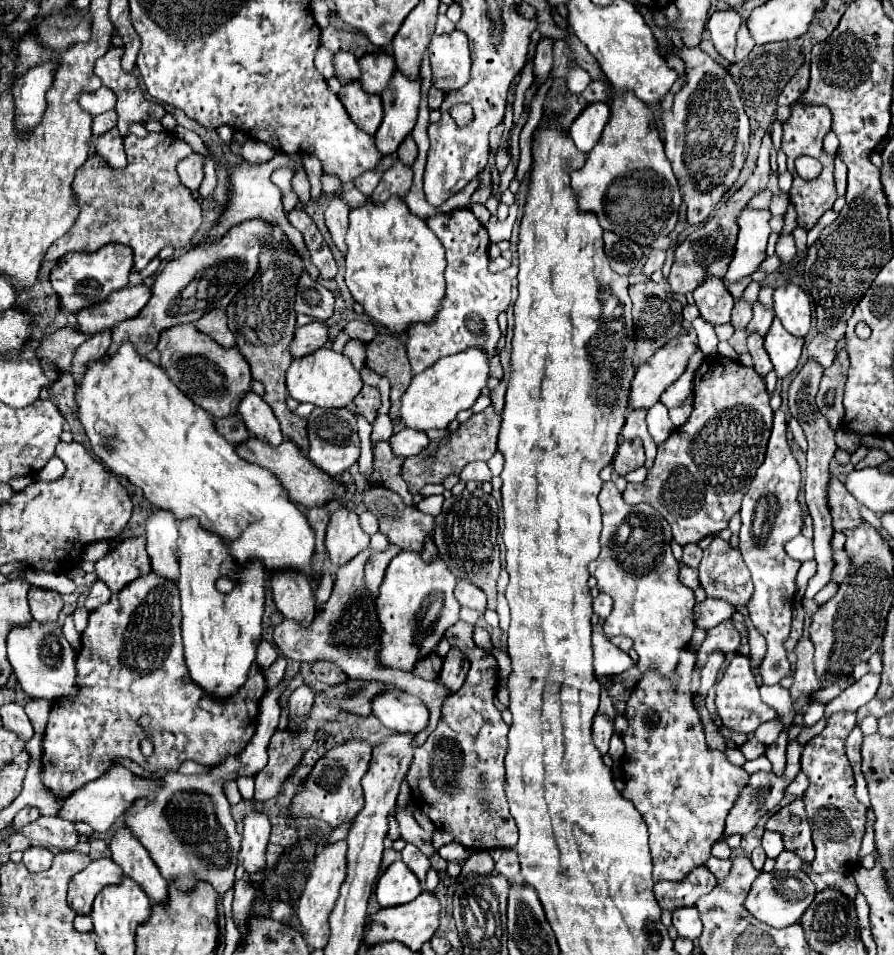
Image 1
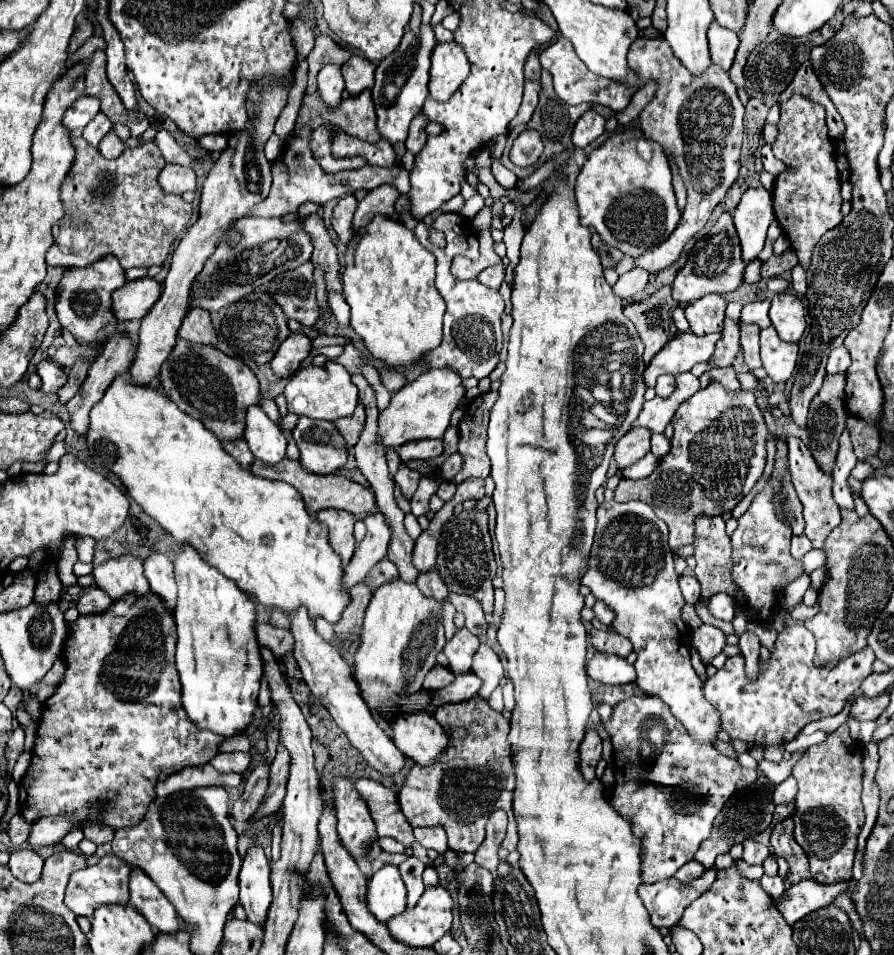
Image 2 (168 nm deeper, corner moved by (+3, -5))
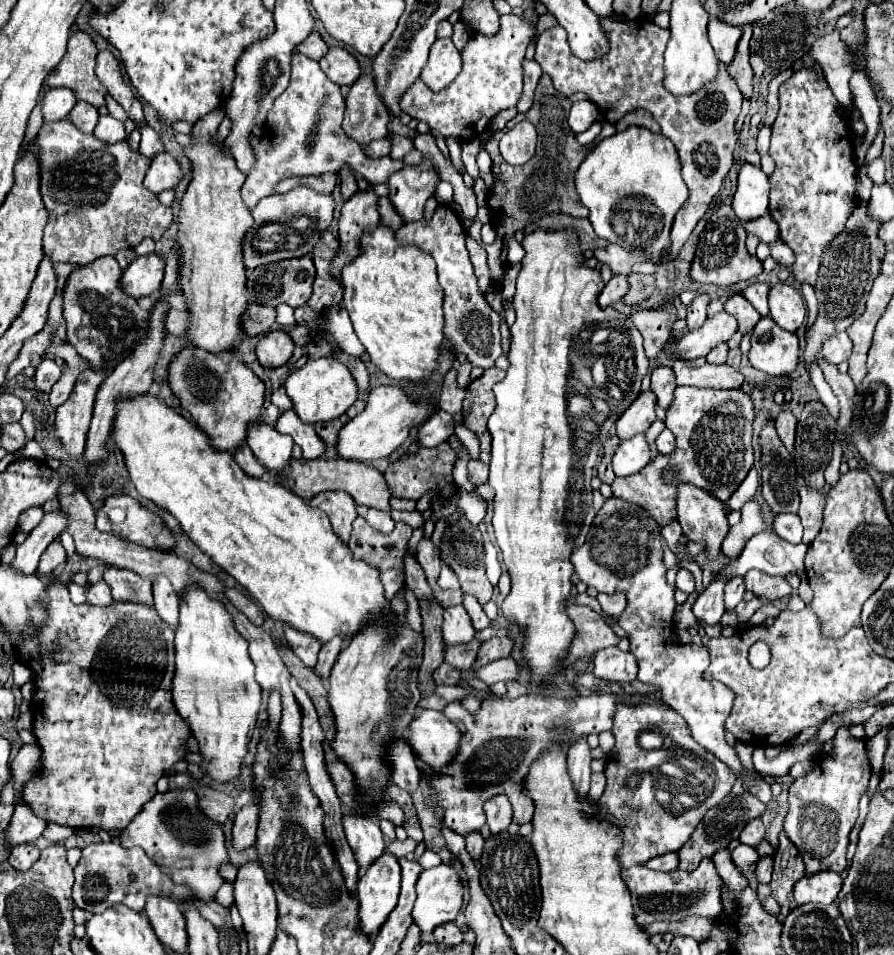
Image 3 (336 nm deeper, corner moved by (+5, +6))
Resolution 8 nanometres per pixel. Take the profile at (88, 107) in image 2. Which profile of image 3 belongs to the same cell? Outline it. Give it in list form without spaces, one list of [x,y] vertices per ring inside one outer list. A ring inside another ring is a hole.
[[[67,87],[51,89],[43,99],[45,121],[61,121],[61,119],[69,117],[75,103],[77,103],[77,95],[73,89],[67,89]]]

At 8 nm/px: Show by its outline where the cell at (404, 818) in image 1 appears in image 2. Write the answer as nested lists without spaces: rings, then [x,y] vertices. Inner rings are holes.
[[[367,778],[357,780],[355,788],[359,788],[359,796],[367,802],[371,810],[371,818],[377,826],[377,834],[395,838],[403,846],[411,846],[415,840],[413,828],[401,812],[397,794],[391,788],[385,788],[383,784]]]

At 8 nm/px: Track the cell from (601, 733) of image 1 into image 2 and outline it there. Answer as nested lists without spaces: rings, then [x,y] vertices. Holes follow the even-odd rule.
[[[587,730],[579,746],[579,766],[583,778],[587,778],[589,782],[595,780],[595,766],[599,758],[601,758],[601,738],[595,730]]]

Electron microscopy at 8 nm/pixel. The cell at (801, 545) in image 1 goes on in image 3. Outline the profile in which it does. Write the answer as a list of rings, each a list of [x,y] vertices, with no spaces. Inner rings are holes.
[[[791,513],[777,515],[775,523],[773,523],[773,531],[789,543],[801,543],[803,527],[801,527],[801,521],[797,515],[791,515]]]

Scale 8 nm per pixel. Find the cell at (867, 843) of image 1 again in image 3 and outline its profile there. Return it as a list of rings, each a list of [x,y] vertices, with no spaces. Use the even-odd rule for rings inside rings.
[[[821,871],[817,875],[803,875],[793,889],[795,901],[797,905],[805,905],[805,903],[831,905],[841,891],[841,883],[843,879],[831,871]]]

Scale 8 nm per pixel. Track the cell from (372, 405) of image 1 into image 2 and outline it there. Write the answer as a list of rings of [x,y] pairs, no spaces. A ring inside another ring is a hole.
[[[361,402],[357,404],[355,408],[355,414],[351,418],[341,418],[341,420],[335,420],[335,428],[339,430],[339,434],[345,438],[345,446],[347,450],[351,450],[357,440],[359,440],[359,434],[363,430],[363,424],[365,424],[365,410],[361,406]]]

